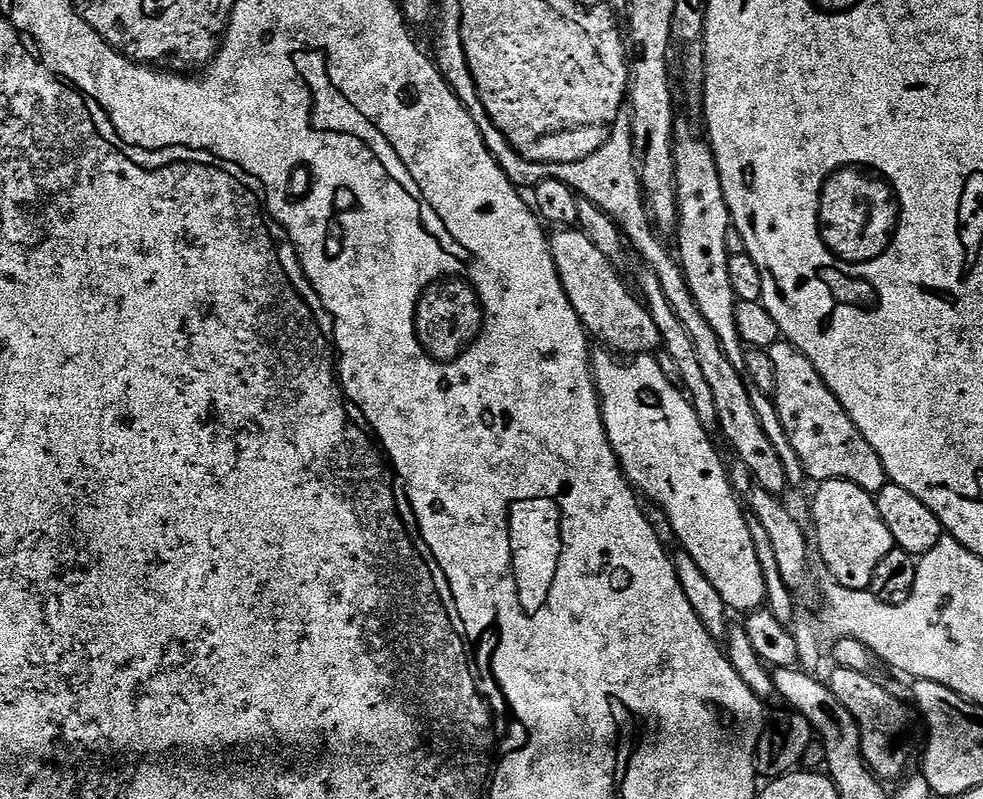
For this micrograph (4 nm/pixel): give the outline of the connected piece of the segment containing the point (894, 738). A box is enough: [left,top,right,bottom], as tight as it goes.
[826,667,913,781]

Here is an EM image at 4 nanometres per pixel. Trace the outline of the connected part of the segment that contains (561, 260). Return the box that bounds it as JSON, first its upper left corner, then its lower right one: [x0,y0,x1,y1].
[550,226,661,353]

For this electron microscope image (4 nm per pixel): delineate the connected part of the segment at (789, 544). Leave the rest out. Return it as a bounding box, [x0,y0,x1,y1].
[730,459,810,594]

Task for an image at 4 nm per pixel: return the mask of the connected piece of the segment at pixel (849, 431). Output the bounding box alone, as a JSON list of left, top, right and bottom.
[767,342,890,492]

